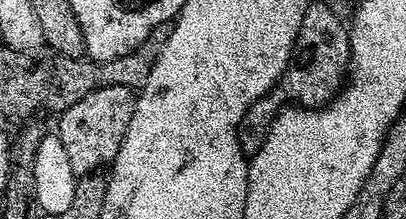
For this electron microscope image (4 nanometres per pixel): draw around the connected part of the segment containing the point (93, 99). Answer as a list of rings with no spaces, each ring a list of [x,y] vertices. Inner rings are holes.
[[[106,86],[86,94],[86,98],[78,98],[74,106],[59,113],[58,135],[66,146],[66,155],[70,158],[70,166],[76,177],[93,175],[103,164],[104,167],[111,165],[122,146],[122,138],[126,138],[136,98],[137,93],[126,86]]]

